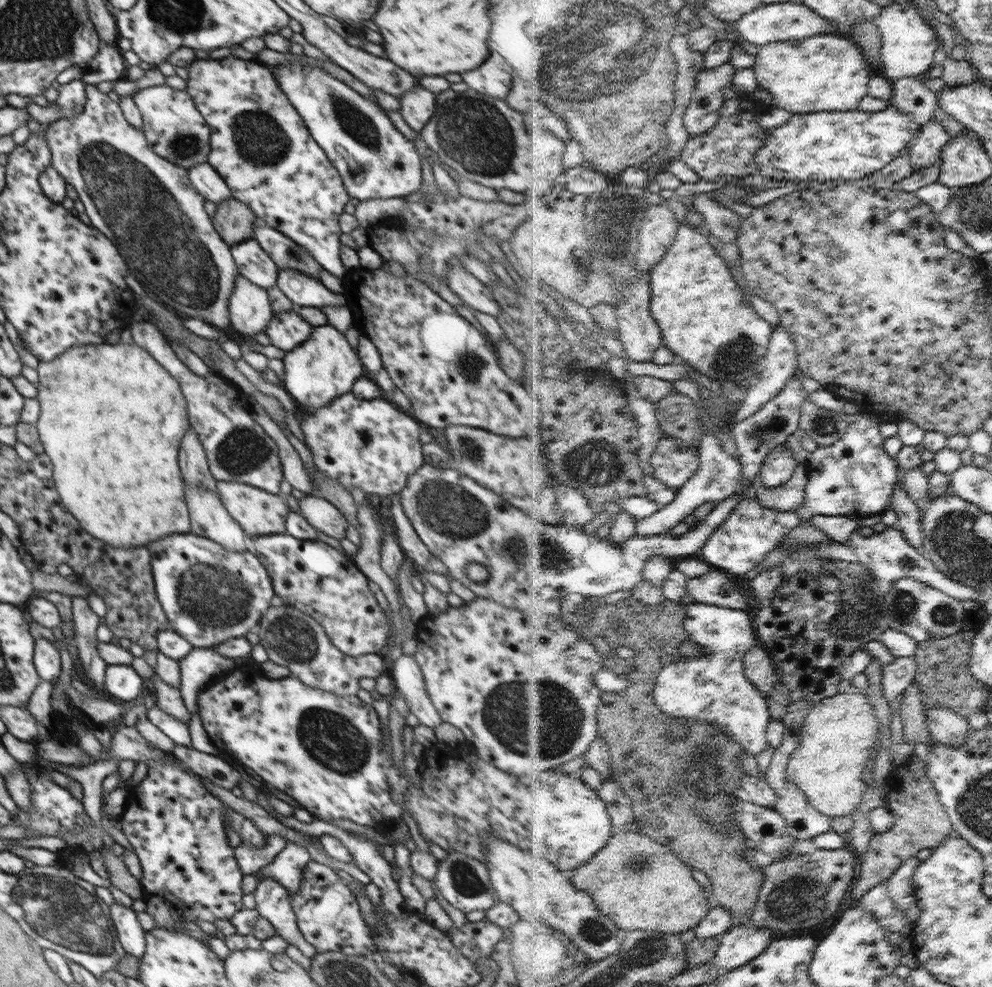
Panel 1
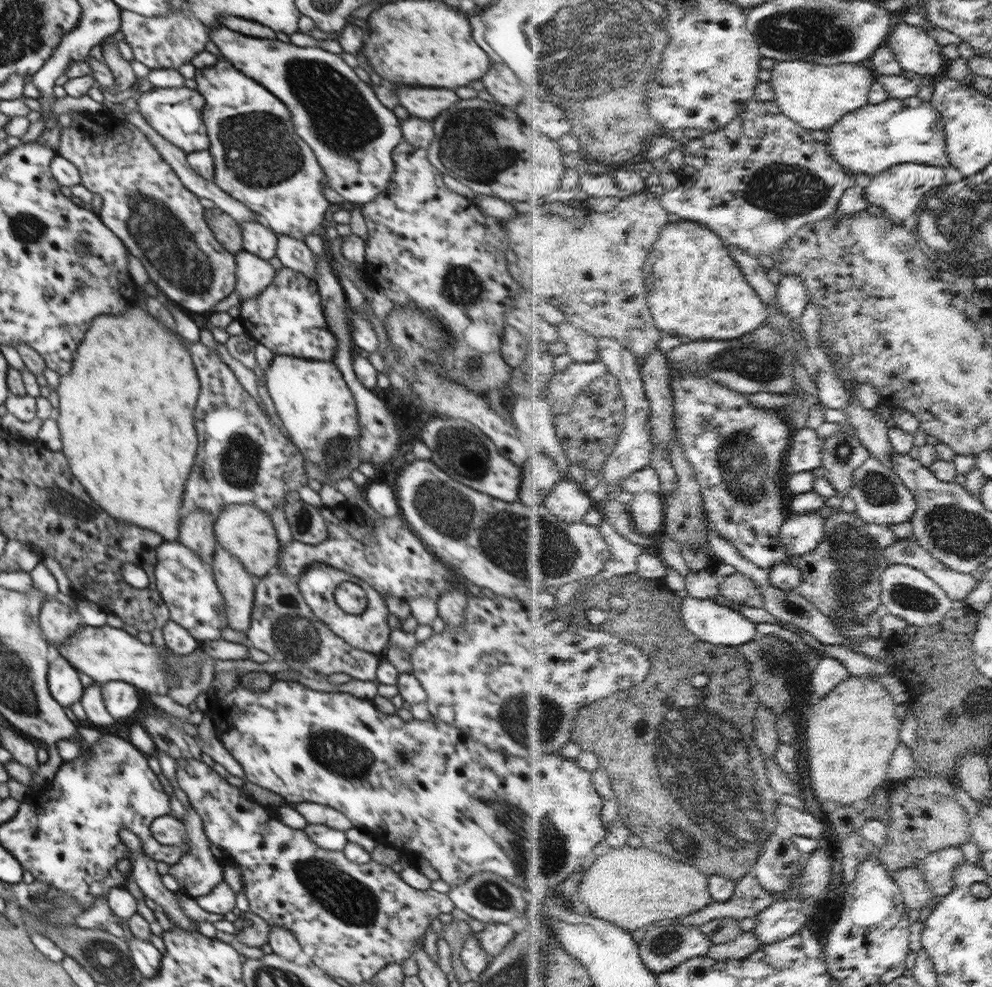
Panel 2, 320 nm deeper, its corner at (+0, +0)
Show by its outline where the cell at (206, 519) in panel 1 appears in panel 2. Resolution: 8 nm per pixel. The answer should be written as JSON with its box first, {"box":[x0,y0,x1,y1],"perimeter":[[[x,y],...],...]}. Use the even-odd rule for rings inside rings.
{"box":[212,545,256,637],"perimeter":[[[219,545],[213,556],[212,571],[224,599],[227,626],[246,637],[251,627],[256,580],[241,562]]]}

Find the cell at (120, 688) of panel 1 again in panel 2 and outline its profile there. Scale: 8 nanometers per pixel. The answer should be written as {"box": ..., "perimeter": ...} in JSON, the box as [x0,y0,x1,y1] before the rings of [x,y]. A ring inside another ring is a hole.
{"box":[101,681,140,721],"perimeter":[[[110,681],[101,684],[101,693],[107,711],[115,721],[129,718],[140,706],[138,688],[122,681]]]}

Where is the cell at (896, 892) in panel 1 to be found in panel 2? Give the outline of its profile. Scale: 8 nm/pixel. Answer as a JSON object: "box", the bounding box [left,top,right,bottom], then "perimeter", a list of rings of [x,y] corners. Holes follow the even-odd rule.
{"box":[924,847,967,897],"perimeter":[[[949,847],[924,860],[926,880],[936,896],[945,897],[956,888],[956,869],[967,860],[962,847]]]}

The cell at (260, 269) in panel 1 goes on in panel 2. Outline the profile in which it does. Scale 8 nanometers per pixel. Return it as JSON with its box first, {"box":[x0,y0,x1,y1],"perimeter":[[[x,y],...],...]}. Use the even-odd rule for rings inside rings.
{"box":[239,221,277,261],"perimeter":[[[242,221],[239,227],[243,236],[244,250],[267,261],[276,256],[277,235],[266,224],[258,221]]]}

